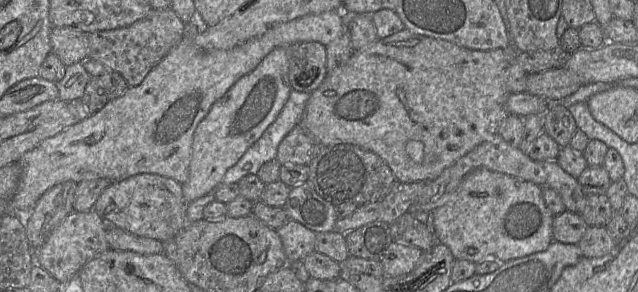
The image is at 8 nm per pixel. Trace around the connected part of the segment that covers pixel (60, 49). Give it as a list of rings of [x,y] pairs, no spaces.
[[[52,27],[50,40],[51,52],[55,53],[65,66],[88,59],[86,33],[68,27]]]

